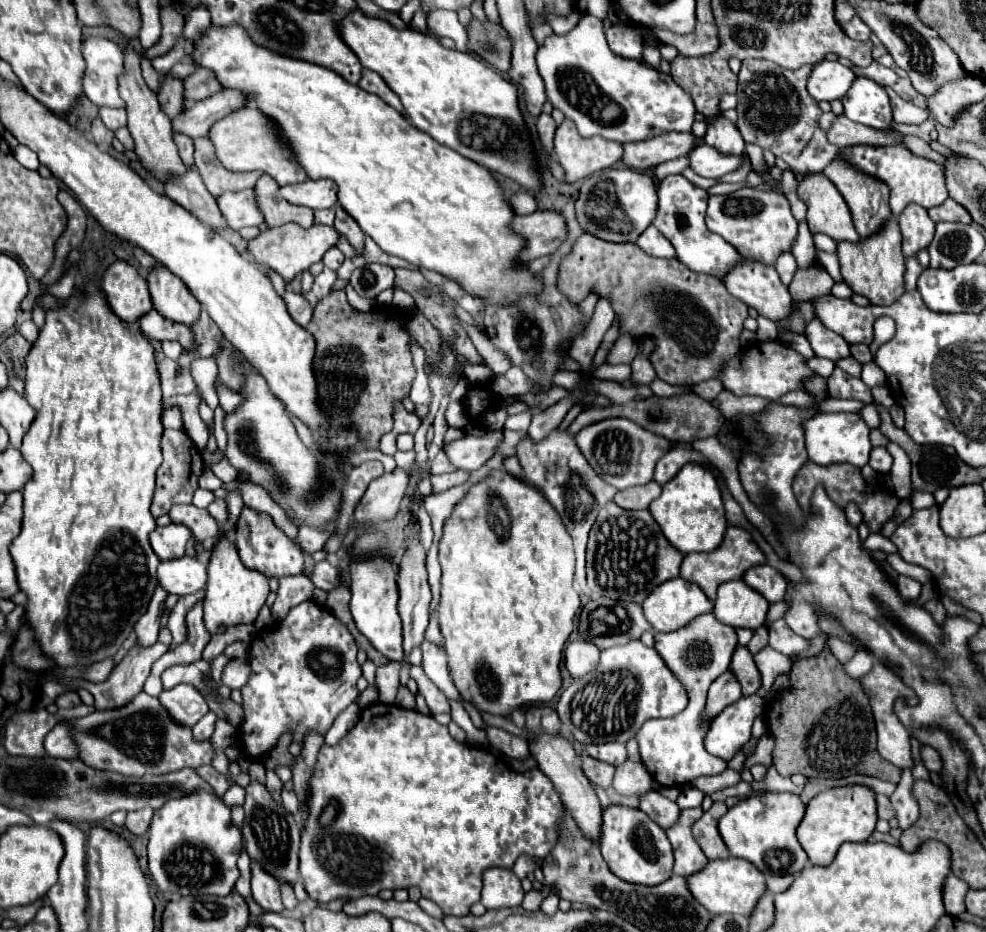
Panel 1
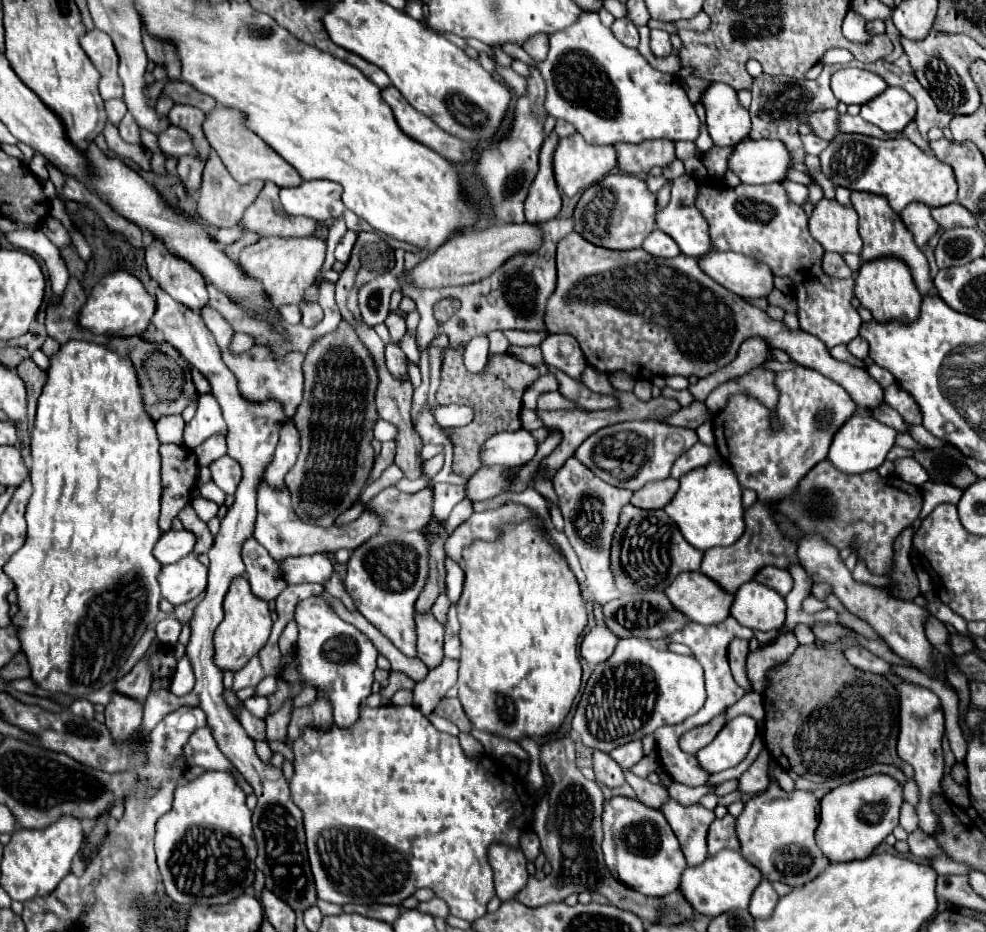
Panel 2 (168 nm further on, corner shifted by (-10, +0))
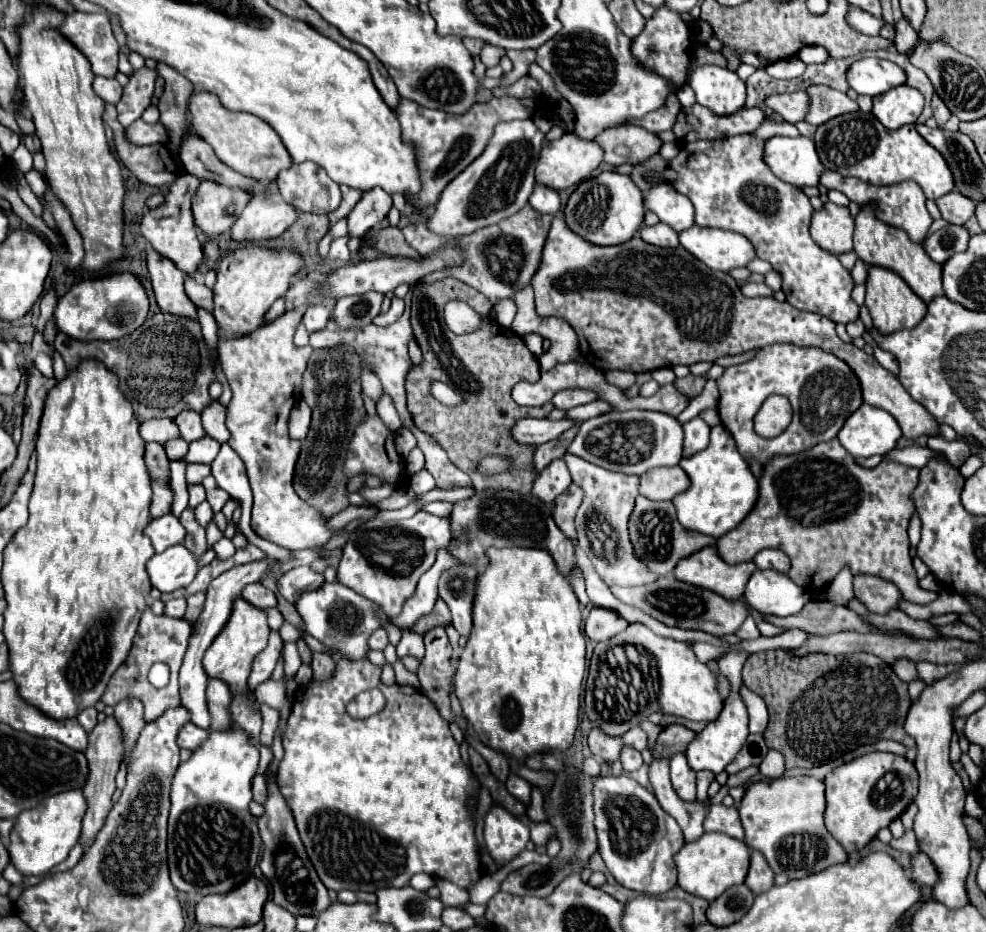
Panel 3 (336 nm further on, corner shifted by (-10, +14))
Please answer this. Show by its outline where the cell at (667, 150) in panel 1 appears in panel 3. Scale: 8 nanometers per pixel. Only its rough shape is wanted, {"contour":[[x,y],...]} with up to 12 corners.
{"contour":[[620,125],[596,135],[612,167],[656,155],[662,139]]}

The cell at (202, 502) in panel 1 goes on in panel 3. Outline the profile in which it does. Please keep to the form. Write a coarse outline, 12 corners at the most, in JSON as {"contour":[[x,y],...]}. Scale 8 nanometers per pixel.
{"contour":[[208,501],[194,509],[196,519],[202,527],[214,517],[212,507]]}

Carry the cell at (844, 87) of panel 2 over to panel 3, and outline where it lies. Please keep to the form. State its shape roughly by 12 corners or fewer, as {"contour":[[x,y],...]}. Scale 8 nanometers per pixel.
{"contour":[[866,57],[848,67],[856,93],[874,97],[906,81],[892,61]]}

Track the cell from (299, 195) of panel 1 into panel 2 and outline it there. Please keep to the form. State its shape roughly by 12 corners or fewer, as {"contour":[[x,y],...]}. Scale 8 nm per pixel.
{"contour":[[302,181],[280,189],[288,215],[318,223],[344,213],[342,187]]}

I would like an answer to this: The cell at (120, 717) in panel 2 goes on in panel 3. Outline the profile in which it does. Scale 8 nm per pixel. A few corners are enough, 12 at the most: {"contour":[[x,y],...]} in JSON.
{"contour":[[114,715],[90,733],[80,841],[90,847],[112,809],[124,737]]}

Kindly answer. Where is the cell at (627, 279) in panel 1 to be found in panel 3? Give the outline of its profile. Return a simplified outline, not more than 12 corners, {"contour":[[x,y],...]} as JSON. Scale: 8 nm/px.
{"contour":[[562,217],[532,279],[596,369],[774,343],[856,373],[904,437],[936,419],[832,321],[746,297],[684,247],[592,245]]}

